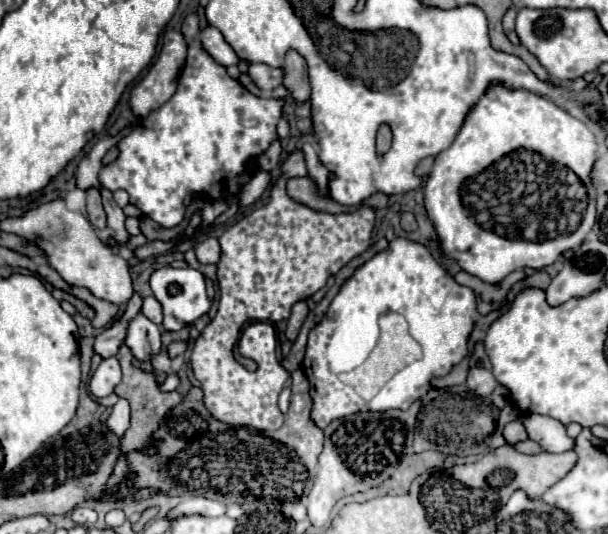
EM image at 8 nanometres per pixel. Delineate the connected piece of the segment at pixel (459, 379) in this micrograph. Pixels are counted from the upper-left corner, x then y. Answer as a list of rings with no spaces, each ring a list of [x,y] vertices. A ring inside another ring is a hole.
[[[465,357],[459,365],[455,365],[455,369],[451,369],[451,373],[447,373],[445,377],[433,379],[431,385],[433,385],[433,387],[451,387],[451,385],[461,385],[461,383],[465,383],[467,371],[469,371],[469,357]]]

